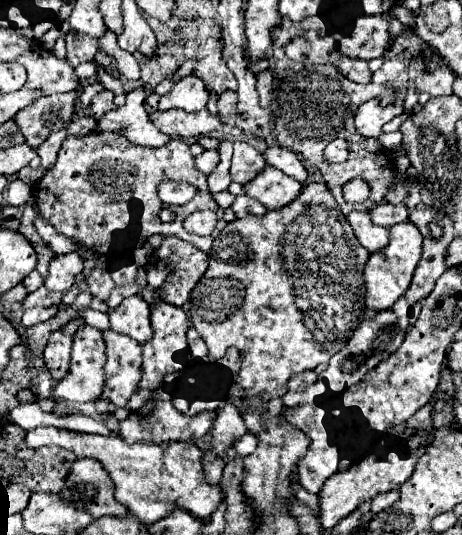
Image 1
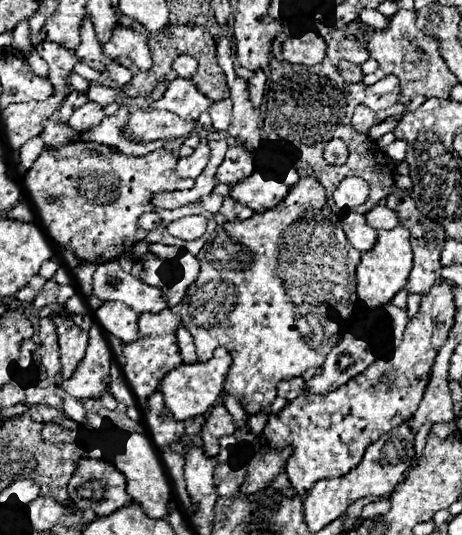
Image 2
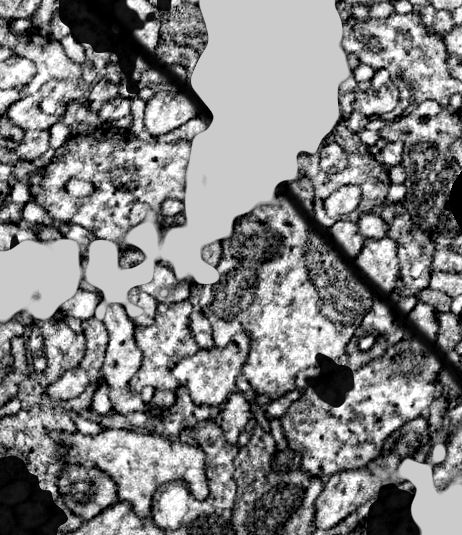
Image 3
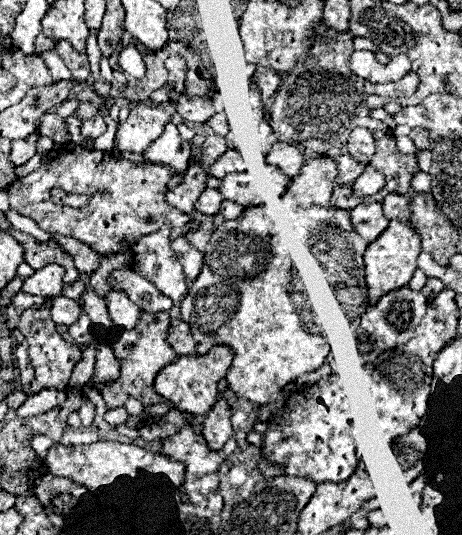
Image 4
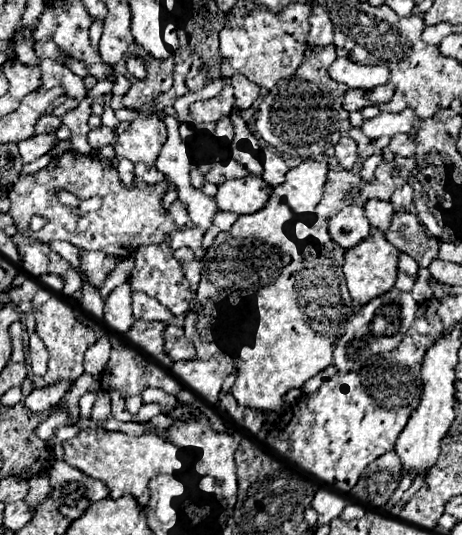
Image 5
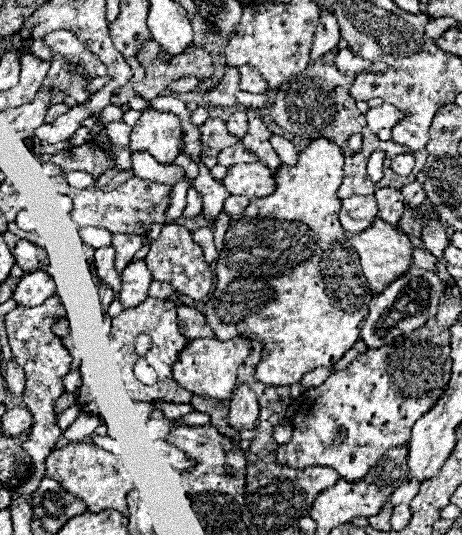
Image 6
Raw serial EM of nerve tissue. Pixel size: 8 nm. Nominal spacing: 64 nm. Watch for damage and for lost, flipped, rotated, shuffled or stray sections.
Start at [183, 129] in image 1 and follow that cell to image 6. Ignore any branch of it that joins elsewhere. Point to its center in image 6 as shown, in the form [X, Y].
[158, 133]

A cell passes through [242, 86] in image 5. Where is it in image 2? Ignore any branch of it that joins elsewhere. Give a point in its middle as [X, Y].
[256, 86]

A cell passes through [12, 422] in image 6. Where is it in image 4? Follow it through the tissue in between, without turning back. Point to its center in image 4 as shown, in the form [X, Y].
[49, 399]

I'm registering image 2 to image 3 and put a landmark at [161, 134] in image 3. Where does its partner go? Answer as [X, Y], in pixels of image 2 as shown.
[135, 150]

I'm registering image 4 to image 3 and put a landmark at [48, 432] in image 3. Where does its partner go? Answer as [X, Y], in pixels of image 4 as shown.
[33, 440]

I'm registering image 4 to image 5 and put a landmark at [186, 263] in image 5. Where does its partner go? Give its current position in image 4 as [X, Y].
[185, 253]

